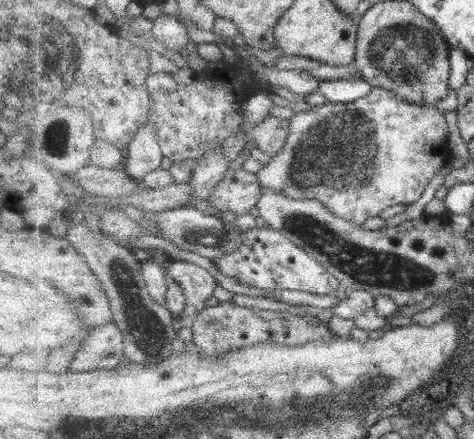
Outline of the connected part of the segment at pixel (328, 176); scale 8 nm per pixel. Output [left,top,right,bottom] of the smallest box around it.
[256,87,453,225]

